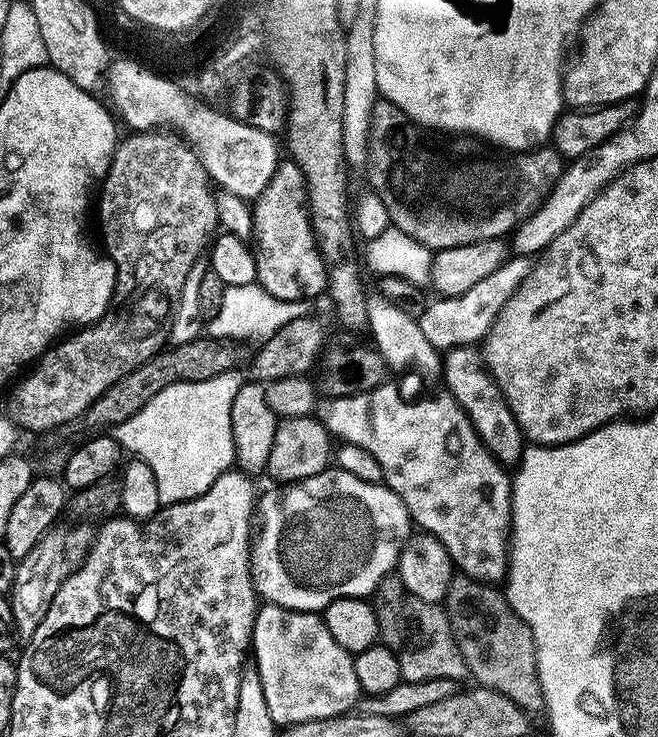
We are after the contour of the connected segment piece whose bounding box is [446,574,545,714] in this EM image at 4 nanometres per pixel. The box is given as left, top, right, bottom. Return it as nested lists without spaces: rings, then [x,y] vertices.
[[[463,574],[453,575],[446,615],[452,624],[462,658],[471,672],[471,679],[479,687],[510,698],[514,706],[529,714],[545,711],[534,634],[512,609],[507,595],[499,587],[483,584]]]

